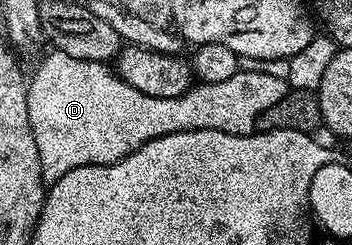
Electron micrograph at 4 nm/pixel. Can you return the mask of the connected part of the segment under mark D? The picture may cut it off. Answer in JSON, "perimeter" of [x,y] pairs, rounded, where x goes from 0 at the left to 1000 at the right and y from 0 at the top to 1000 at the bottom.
{"perimeter":[[[145,200],[139,216],[116,253],[97,318],[88,314],[74,380],[82,514],[102,576],[119,727],[136,751],[170,735],[170,718],[182,718],[182,702],[205,702],[205,686],[304,678],[335,661],[420,571],[477,555],[489,539],[622,531],[651,547],[724,543],[730,478],[770,441],[773,424],[804,408],[818,371],[810,318],[767,310],[753,294],[676,282],[670,310],[659,310],[651,327],[625,327],[625,343],[563,335],[511,392],[486,400],[420,392],[409,376],[386,376],[386,359],[375,359],[375,343],[335,314],[310,265],[216,245],[156,200]]]}

